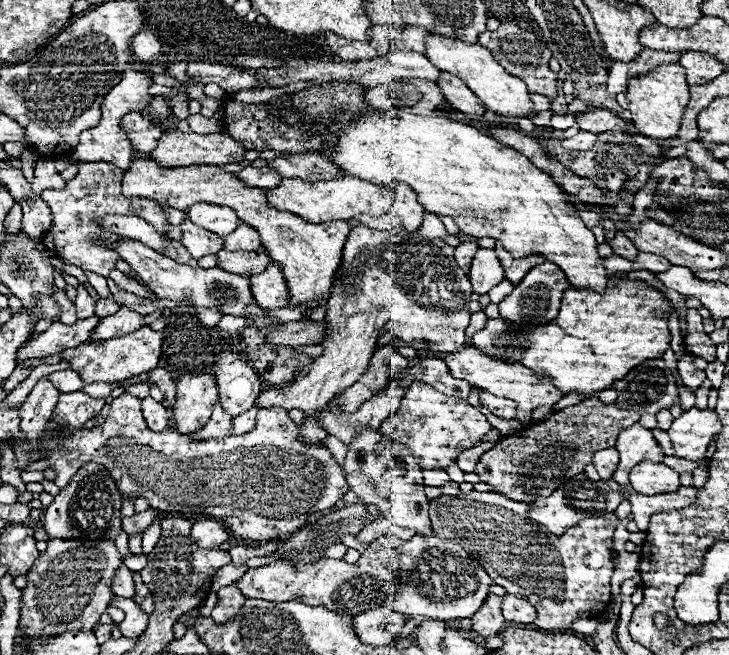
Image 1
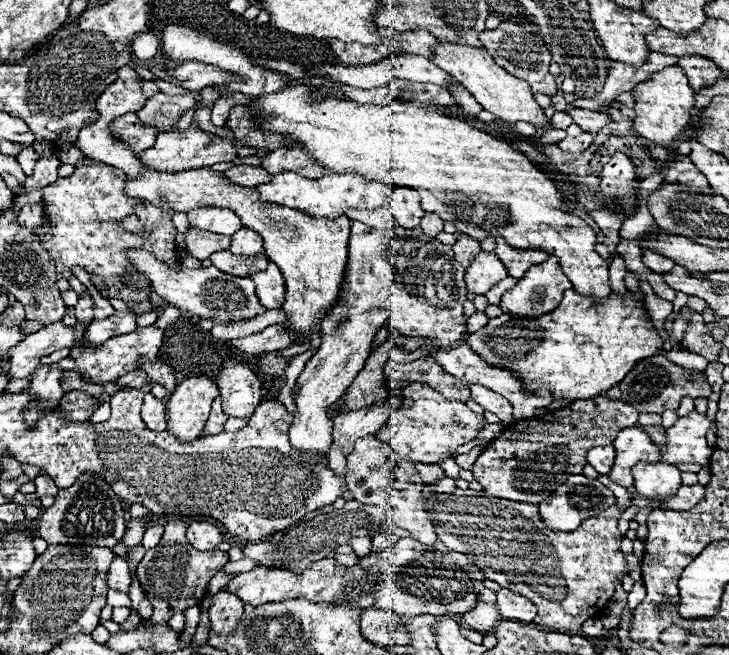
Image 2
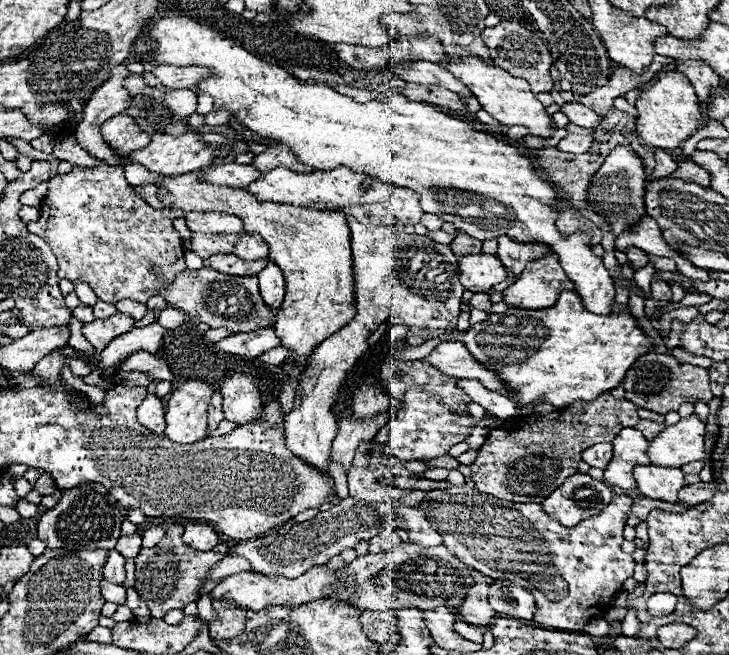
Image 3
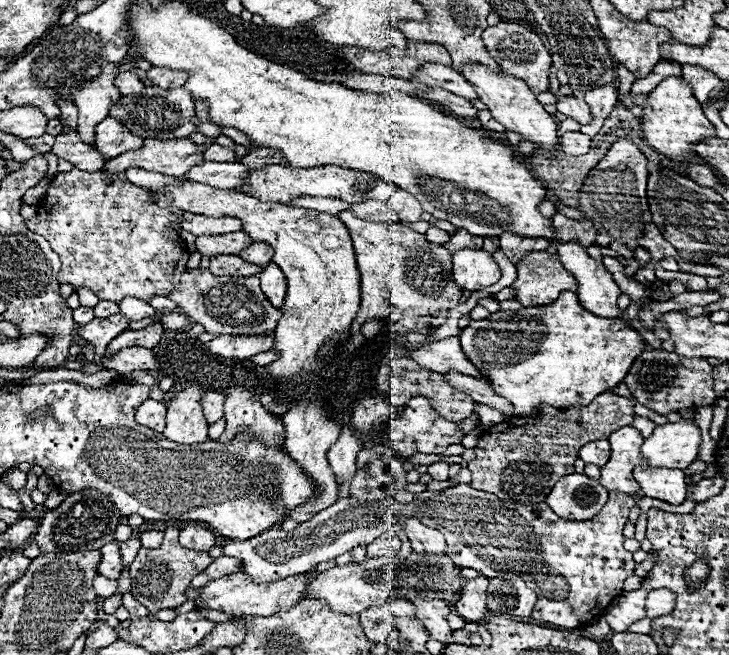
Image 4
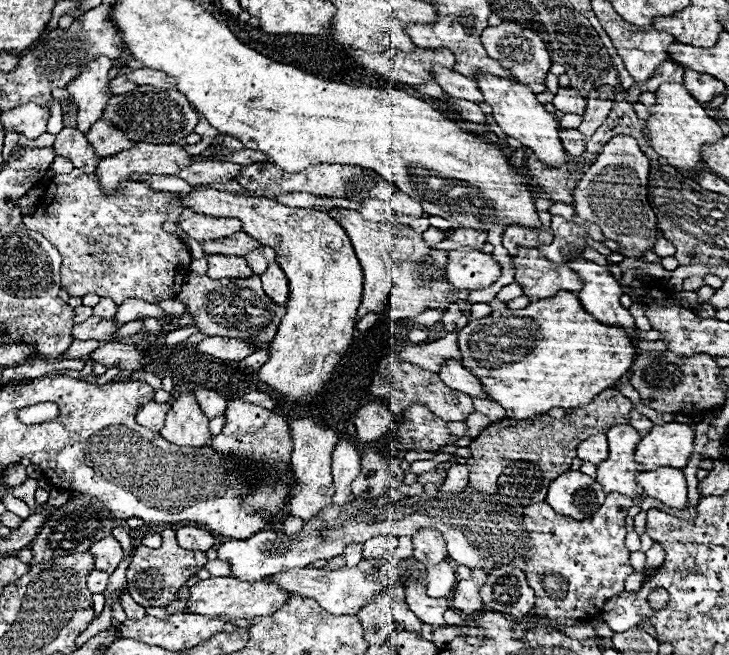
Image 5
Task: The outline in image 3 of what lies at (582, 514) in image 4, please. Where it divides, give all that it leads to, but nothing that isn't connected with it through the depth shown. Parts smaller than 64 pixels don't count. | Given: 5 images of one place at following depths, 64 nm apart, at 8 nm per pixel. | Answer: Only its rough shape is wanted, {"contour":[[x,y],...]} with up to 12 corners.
{"contour":[[574,474],[542,502],[564,528],[602,512],[614,492]]}

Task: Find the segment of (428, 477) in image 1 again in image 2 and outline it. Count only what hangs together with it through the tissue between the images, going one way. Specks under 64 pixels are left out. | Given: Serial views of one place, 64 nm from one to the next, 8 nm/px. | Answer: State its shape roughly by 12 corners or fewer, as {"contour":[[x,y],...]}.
{"contour":[[434,464],[418,466],[424,484],[446,478],[440,466]]}

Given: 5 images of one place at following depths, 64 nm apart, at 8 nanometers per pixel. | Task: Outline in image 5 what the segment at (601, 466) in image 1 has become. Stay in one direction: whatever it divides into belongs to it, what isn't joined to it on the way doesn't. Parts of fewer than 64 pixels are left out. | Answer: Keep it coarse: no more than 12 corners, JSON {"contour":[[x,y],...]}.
{"contour":[[590,436],[578,444],[578,458],[600,464],[608,456],[608,440]]}

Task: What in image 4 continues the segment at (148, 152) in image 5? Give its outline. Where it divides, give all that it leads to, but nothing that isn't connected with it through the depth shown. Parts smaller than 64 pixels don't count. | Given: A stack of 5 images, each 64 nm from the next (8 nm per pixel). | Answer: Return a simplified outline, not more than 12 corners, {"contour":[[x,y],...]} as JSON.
{"contour":[[190,136],[150,138],[104,164],[108,174],[138,166],[164,176],[190,172],[204,154]]}

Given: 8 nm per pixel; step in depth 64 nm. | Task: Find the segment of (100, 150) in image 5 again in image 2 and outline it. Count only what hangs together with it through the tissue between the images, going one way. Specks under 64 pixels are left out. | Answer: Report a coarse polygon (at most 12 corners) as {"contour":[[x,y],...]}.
{"contour":[[134,112],[110,124],[136,154],[152,148],[154,128],[142,124]]}

